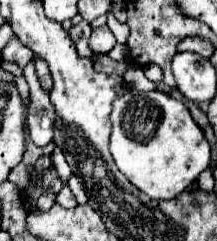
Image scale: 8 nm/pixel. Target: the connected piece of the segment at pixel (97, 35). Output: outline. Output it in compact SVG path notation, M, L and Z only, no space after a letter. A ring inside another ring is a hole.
M107 25L93 30L89 38L89 48L93 50L93 54L107 54L113 46L115 46L115 36L111 34Z

